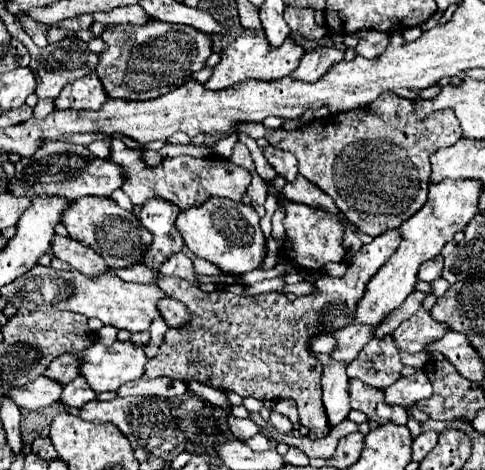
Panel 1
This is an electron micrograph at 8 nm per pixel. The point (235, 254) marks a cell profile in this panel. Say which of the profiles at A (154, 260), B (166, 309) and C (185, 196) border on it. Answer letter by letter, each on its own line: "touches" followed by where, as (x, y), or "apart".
A: touches (178, 229)
B: apart
C: touches (209, 199)

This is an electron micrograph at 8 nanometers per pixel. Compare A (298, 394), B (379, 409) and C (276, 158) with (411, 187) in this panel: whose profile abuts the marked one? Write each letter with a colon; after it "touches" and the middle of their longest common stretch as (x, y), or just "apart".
A: touches (385, 231)
B: apart
C: touches (290, 153)

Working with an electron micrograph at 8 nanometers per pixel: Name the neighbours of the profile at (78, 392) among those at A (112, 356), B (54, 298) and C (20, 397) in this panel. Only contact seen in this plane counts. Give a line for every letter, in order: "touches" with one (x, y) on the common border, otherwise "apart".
A: touches (87, 383)
B: apart
C: touches (60, 394)

